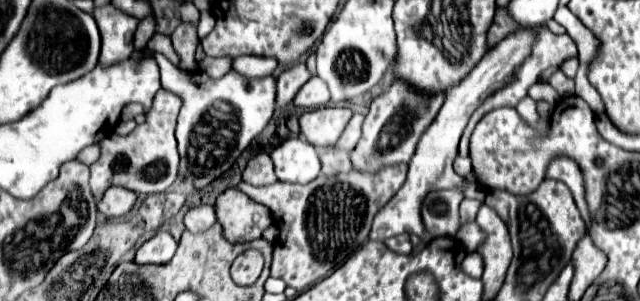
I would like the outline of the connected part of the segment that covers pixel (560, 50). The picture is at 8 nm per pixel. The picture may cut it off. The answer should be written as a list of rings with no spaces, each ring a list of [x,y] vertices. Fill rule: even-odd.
[[[547,26],[533,28],[533,34],[535,34],[535,44],[533,44],[533,48],[531,48],[531,54],[523,60],[523,64],[519,66],[519,72],[513,76],[513,80],[511,80],[507,86],[503,86],[501,90],[493,92],[489,98],[485,98],[485,102],[473,112],[473,116],[471,116],[471,120],[469,120],[469,124],[467,124],[465,132],[463,132],[461,144],[459,144],[459,156],[467,156],[467,154],[469,154],[469,136],[471,136],[471,132],[473,132],[475,124],[481,120],[481,116],[483,116],[485,112],[489,112],[489,110],[493,110],[493,108],[499,108],[499,106],[517,106],[517,102],[521,102],[521,98],[527,96],[529,86],[533,86],[533,84],[539,80],[539,76],[541,76],[547,68],[557,68],[557,66],[561,66],[565,60],[577,56],[577,46],[575,46],[575,42],[573,42],[573,38],[571,38],[569,34],[557,36],[557,34],[553,34]]]

